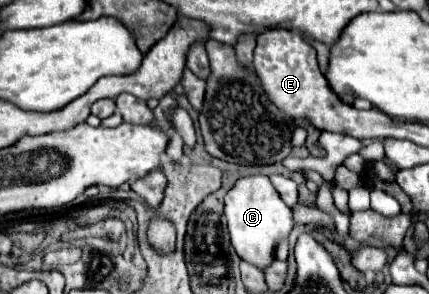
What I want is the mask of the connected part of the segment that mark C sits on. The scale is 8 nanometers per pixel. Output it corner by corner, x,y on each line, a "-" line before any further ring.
268,176
240,178
224,198
224,216
228,220
228,232
236,254
264,270
274,260
276,244
292,230
292,210
276,196

